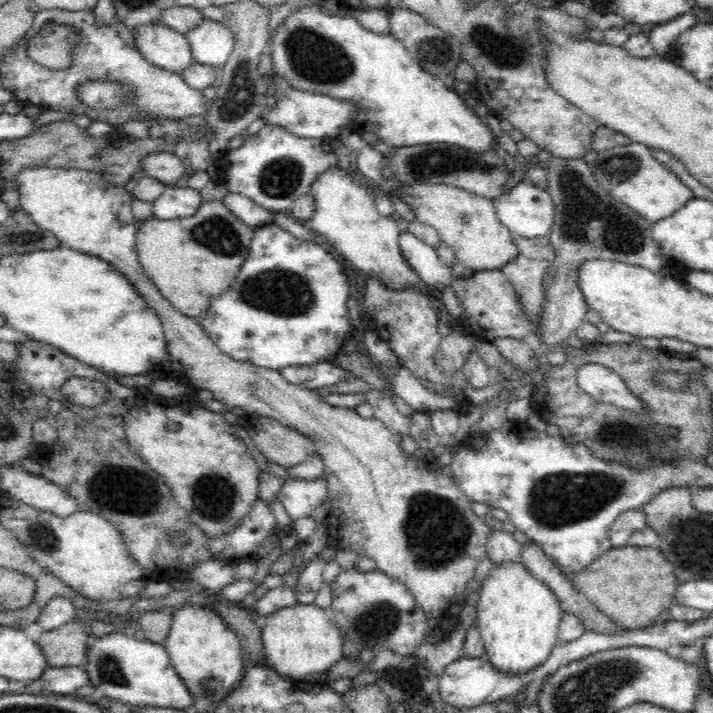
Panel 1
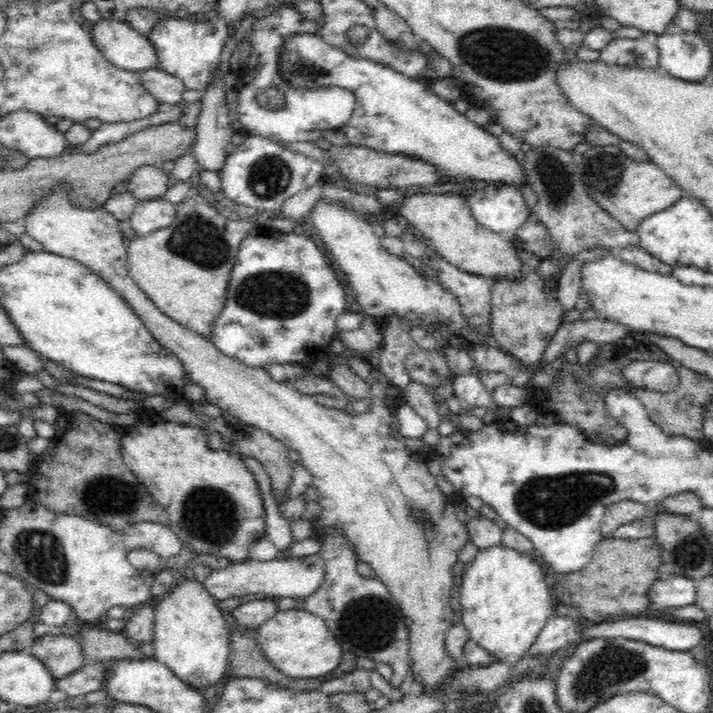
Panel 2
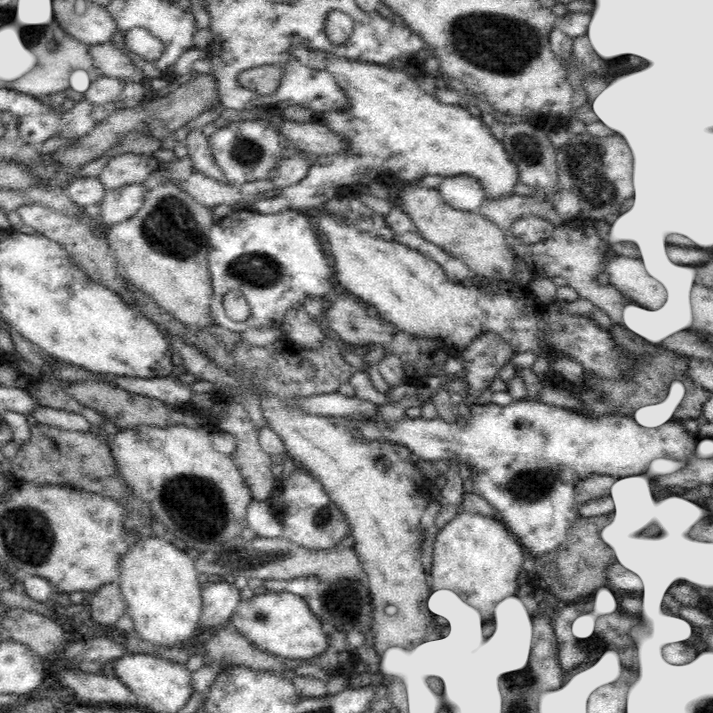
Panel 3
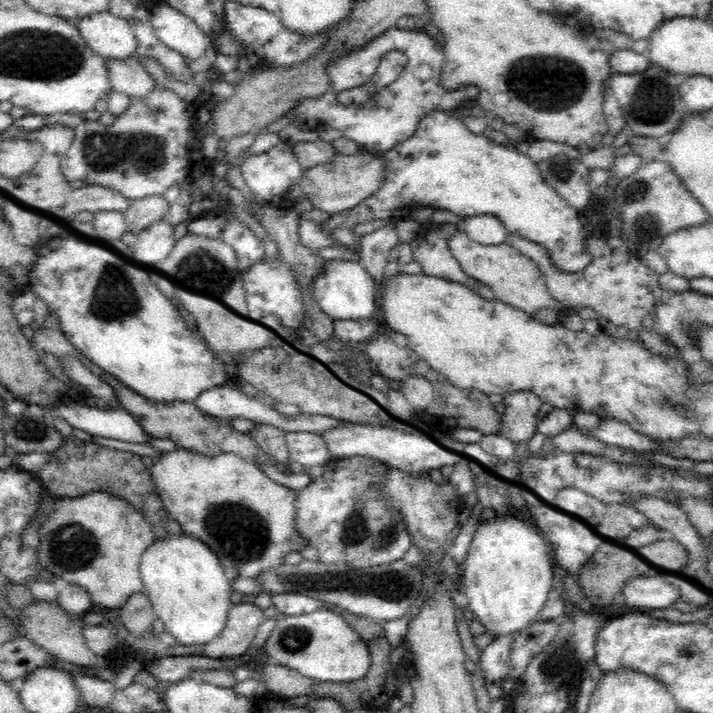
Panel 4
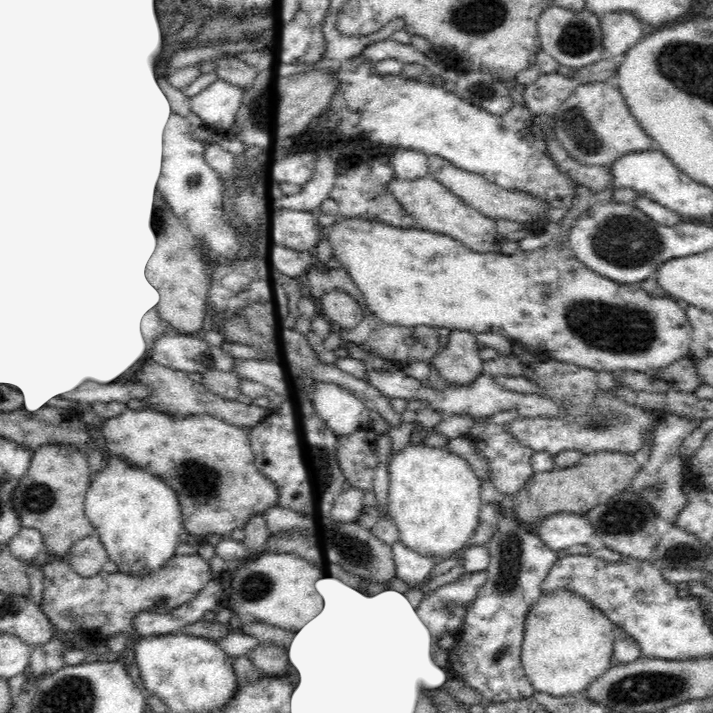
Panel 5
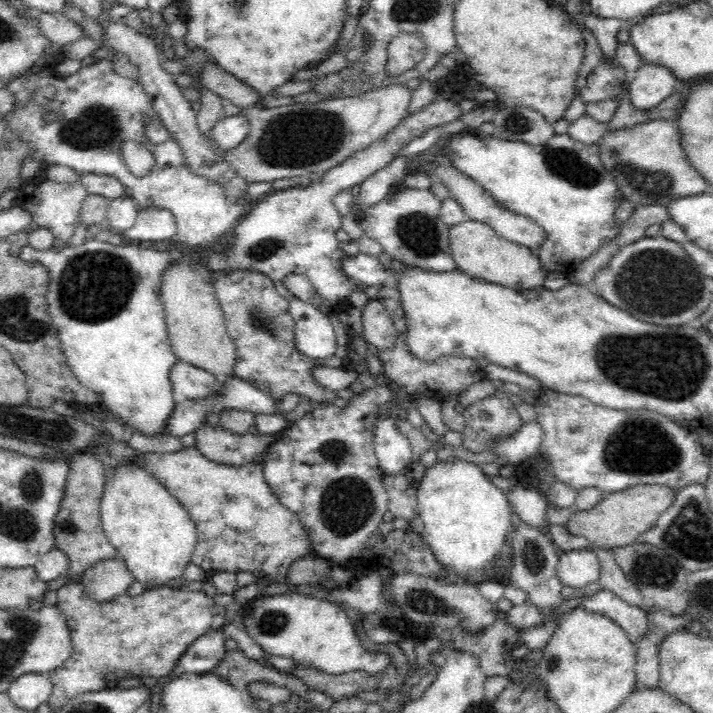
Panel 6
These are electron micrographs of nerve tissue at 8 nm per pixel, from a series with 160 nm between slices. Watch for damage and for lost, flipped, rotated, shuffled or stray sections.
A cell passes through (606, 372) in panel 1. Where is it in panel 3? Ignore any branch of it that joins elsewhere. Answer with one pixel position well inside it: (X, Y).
(530, 477)

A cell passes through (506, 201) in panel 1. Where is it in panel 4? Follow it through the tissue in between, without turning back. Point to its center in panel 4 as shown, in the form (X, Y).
(487, 229)

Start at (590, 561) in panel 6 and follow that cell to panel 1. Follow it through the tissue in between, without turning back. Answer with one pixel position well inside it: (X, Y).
(706, 596)

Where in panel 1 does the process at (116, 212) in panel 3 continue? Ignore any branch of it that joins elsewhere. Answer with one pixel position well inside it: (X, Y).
(182, 202)

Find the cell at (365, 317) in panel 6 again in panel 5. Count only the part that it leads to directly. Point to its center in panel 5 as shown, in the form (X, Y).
(345, 313)

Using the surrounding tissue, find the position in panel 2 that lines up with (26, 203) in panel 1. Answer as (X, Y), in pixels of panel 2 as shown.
(8, 217)

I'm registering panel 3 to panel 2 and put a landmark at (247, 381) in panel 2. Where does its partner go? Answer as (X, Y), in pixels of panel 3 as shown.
(223, 364)

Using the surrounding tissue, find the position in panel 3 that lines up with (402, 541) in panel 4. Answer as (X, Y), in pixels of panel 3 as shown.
(367, 521)

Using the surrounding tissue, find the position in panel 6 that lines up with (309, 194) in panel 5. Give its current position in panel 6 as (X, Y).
(354, 229)

